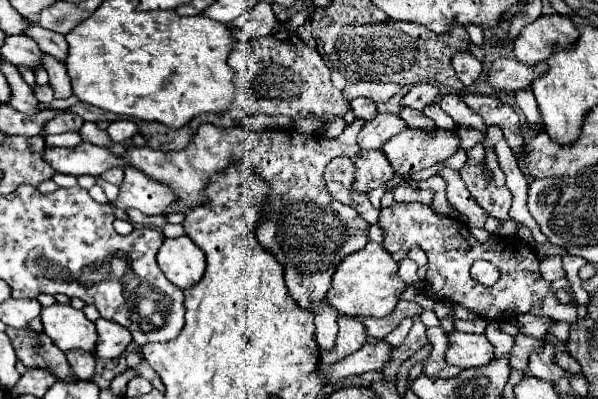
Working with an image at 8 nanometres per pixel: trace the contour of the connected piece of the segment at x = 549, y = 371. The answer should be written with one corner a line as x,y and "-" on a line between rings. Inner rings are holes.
545,343
545,349
537,351
531,355
531,375
533,377
539,377
539,379
545,379
545,381
559,381
561,377
565,377
567,373
555,363
555,354
561,352
568,352
566,344
563,343

